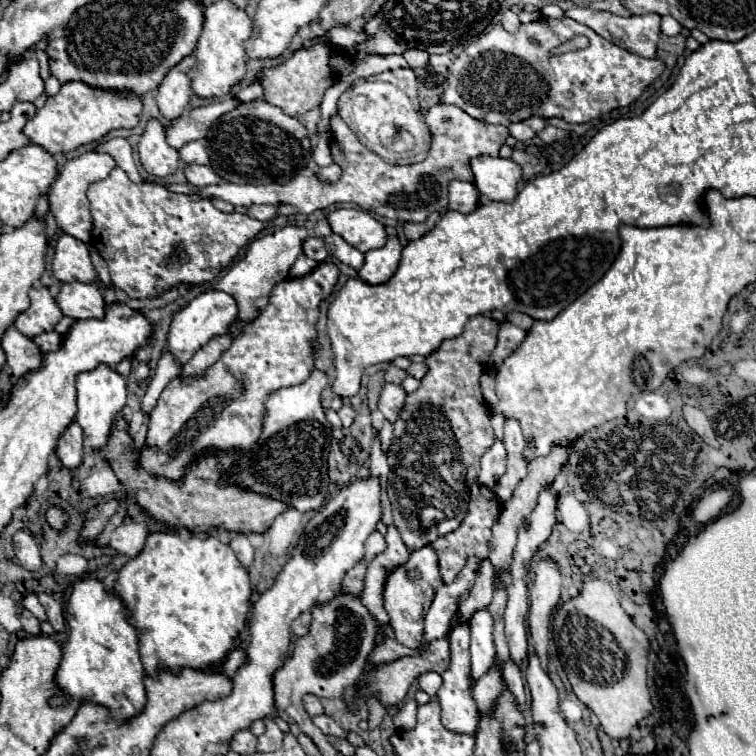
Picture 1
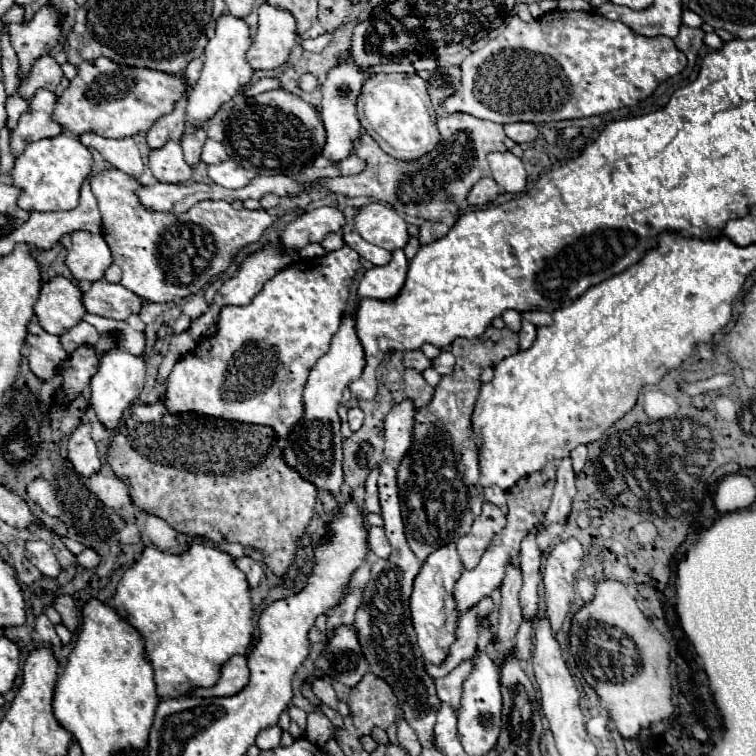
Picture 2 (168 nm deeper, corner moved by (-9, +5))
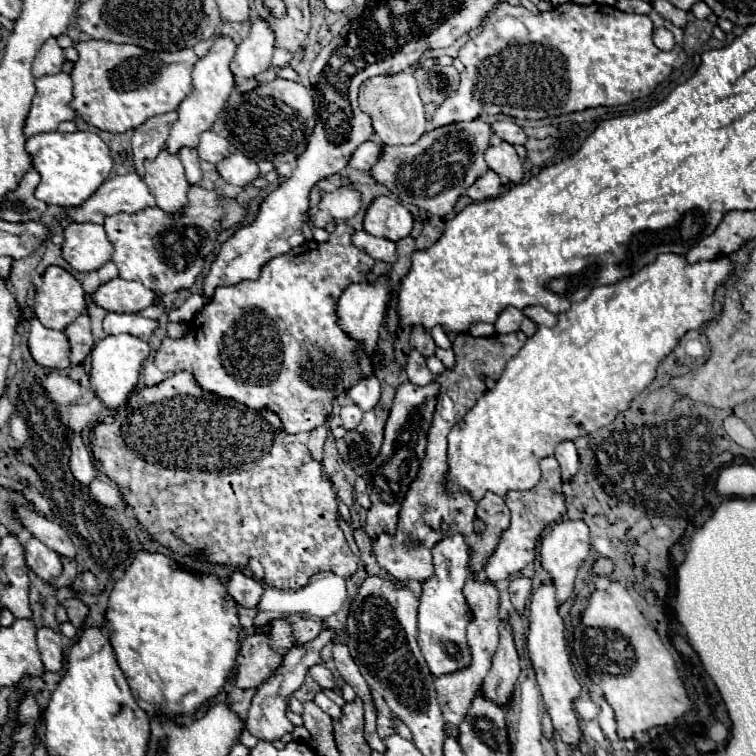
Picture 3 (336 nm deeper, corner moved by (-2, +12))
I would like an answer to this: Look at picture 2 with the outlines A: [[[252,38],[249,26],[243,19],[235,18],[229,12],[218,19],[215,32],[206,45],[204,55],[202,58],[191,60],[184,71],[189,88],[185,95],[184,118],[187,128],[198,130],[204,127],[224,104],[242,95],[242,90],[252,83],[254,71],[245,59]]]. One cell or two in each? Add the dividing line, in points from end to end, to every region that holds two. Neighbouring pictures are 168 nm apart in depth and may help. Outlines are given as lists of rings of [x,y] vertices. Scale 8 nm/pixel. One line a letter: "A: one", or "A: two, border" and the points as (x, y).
A: two, border (202, 58), (203, 64), (198, 79), (189, 89)

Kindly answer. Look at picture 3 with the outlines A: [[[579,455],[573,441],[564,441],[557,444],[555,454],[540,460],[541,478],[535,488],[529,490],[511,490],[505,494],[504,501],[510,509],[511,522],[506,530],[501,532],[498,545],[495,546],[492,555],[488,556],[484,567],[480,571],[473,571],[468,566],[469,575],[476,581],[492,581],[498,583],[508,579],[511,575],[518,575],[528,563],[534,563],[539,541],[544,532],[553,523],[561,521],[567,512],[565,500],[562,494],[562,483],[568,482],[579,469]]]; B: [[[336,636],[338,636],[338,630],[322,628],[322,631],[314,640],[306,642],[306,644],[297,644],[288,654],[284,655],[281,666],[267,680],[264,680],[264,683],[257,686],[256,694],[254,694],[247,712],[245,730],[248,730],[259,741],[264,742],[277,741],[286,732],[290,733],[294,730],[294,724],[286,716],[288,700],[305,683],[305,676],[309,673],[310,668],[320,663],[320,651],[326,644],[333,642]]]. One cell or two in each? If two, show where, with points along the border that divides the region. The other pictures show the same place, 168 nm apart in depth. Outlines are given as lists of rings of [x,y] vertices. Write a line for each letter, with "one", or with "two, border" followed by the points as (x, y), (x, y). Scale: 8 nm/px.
A: two, border (554, 456), (559, 466), (560, 479), (563, 482)
B: one

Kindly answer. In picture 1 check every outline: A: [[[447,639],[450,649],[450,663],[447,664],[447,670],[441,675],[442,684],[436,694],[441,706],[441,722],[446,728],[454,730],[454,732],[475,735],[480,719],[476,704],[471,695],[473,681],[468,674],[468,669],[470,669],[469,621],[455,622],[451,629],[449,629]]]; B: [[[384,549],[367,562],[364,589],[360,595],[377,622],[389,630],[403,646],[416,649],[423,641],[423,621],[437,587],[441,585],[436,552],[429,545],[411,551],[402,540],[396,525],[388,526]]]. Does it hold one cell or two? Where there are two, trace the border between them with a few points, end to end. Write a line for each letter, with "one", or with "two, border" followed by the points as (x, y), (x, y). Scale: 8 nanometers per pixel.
A: one
B: two, border (411, 551), (407, 559), (397, 565), (382, 584), (382, 606), (388, 619), (388, 628)

